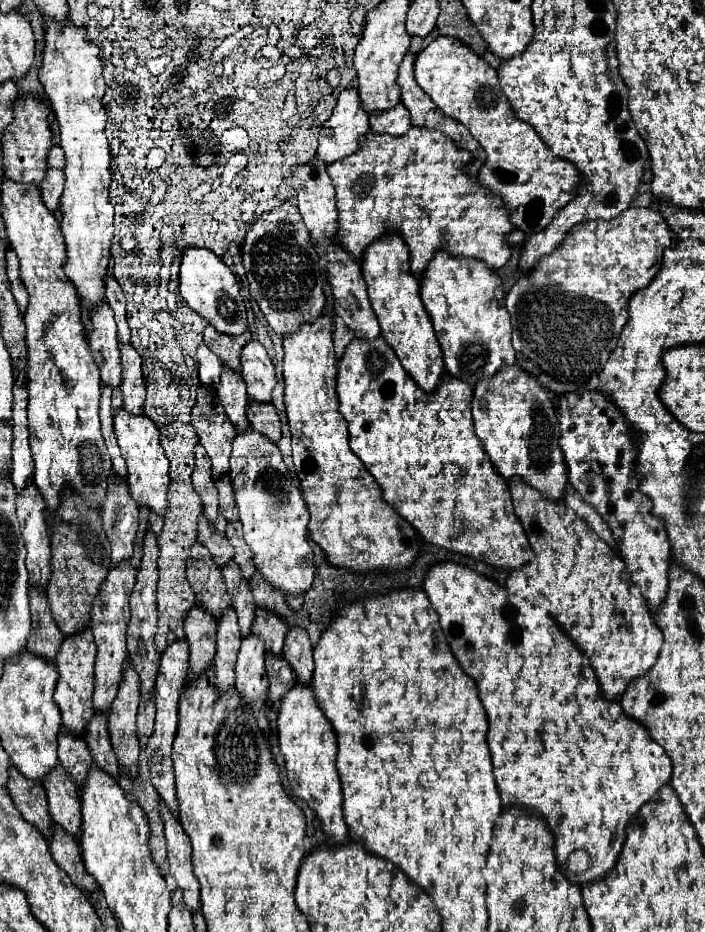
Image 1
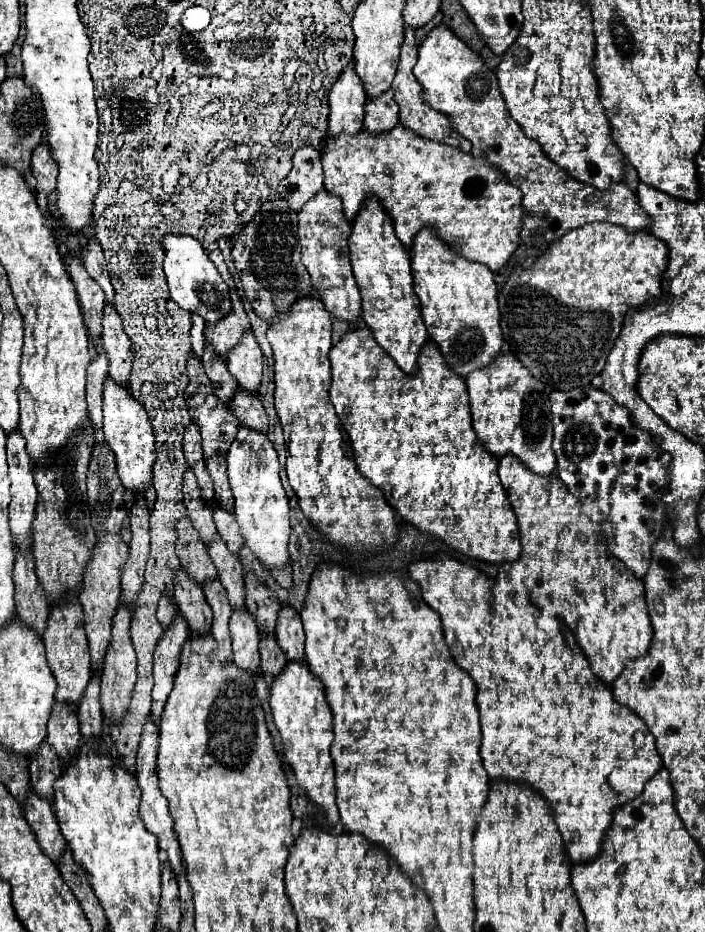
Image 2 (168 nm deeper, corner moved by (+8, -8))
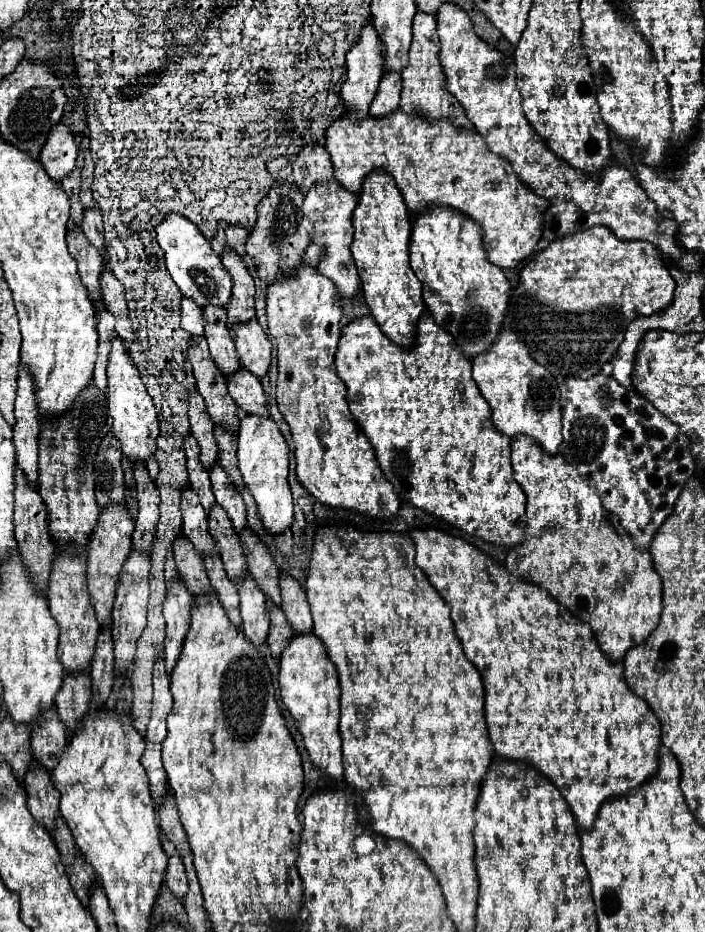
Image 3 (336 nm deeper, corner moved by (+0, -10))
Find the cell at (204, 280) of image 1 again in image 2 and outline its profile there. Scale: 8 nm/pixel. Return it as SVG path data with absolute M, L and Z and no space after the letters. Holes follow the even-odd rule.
M165 234L161 240L161 246L165 250L165 262L163 270L169 284L171 298L187 312L197 312L205 318L205 322L217 322L223 316L231 312L231 300L229 300L229 286L217 272L215 264L209 260L207 252L203 250L201 242L193 236L183 234Z

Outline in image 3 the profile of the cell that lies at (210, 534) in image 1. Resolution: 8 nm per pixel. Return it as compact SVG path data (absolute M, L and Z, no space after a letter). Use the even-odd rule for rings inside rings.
M193 436L185 440L185 454L187 454L187 470L189 470L189 486L191 490L201 498L201 506L205 506L205 512L209 512L215 506L215 496L209 482L209 472L205 466L201 466L199 460L199 446Z

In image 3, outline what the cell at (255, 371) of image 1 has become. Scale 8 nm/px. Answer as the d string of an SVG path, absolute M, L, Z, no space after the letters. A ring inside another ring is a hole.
M257 320L237 324L231 330L233 330L235 348L241 366L249 370L253 376L263 378L271 362L271 342L267 334L261 330Z

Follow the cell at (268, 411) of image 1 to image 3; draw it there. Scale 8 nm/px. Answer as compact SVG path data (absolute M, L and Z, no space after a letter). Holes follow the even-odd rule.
M241 368L233 378L227 380L227 390L231 398L237 402L237 406L245 410L245 414L257 414L261 418L269 418L263 386L245 368Z

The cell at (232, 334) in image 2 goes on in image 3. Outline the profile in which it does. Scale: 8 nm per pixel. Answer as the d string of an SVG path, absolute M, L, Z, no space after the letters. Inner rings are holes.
M225 250L221 254L221 260L233 278L233 298L227 306L227 322L229 322L229 326L233 326L237 322L249 322L255 318L255 306L253 306L255 284L253 284L253 278L247 272L241 256L237 256L235 252Z

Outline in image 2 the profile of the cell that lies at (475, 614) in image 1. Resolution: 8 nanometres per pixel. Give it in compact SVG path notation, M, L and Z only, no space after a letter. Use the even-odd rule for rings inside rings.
M439 554L437 558L427 558L427 560L417 560L413 564L409 564L409 574L415 582L419 582L421 592L423 592L423 600L439 612L441 620L443 620L443 632L445 632L445 640L447 646L457 662L459 668L463 668L465 672L469 672L469 676L473 678L475 686L477 686L477 706L479 706L479 714L481 714L481 732L483 732L483 742L481 742L481 758L483 758L483 766L489 774L491 780L515 780L515 782L525 782L531 788L535 788L537 792L541 792L541 796L545 796L545 800L549 800L553 814L555 814L555 822L559 826L559 832L563 836L565 842L565 850L571 858L573 864L577 862L585 862L585 860L593 860L599 850L601 850L601 840L607 832L607 828L611 826L613 820L613 810L623 806L625 802L633 800L635 796L639 796L643 792L643 786L647 784L649 778L655 776L657 770L661 770L663 760L659 756L659 752L655 750L655 738L649 732L649 728L645 726L645 722L627 706L619 704L613 698L611 686L605 684L603 680L599 680L593 670L589 660L585 658L583 650L579 648L573 632L559 622L557 616L545 614L543 610L539 610L537 606L533 606L527 598L521 600L517 596L511 596L511 592L501 592L495 590L495 580L487 578L483 572L475 570L469 564L459 562L457 558L451 558L449 554Z

